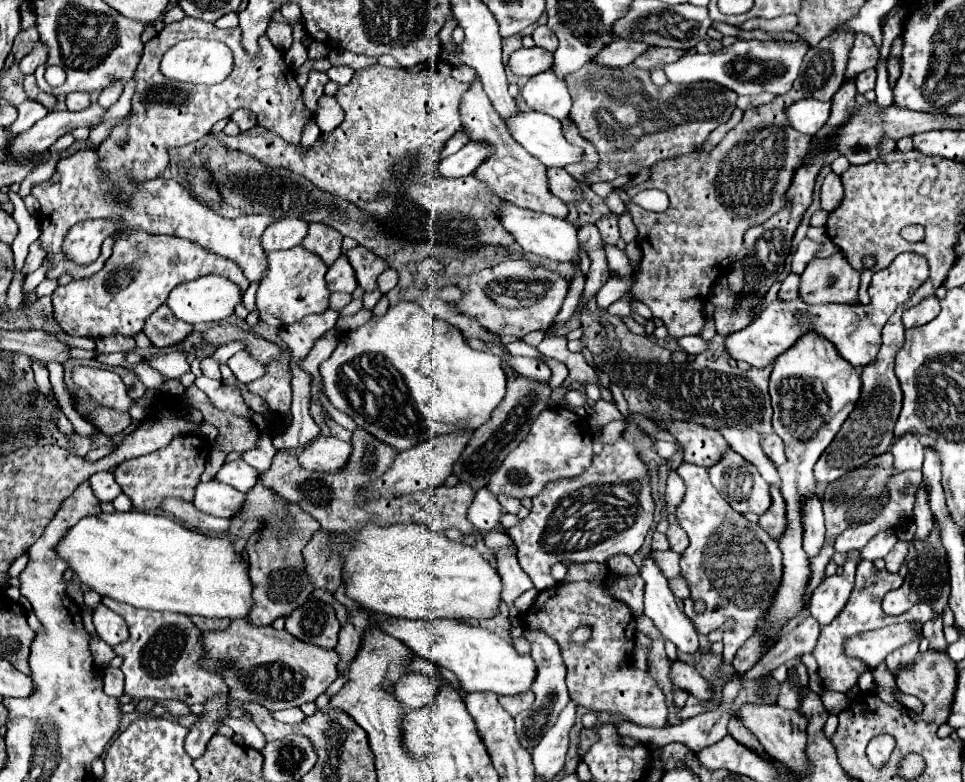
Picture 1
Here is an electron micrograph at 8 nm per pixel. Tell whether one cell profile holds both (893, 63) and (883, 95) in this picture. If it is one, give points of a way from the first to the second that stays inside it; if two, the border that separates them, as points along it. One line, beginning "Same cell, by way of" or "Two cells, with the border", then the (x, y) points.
Two cells, with the border (887, 62), (889, 74), (888, 80), (890, 86), (893, 87)

